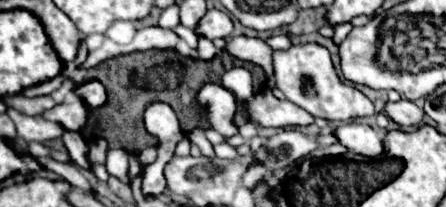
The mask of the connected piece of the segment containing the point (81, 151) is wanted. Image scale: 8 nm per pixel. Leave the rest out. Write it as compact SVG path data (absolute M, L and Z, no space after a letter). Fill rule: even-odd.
M66 131L62 139L64 139L64 145L66 145L72 161L74 161L78 167L82 167L82 169L92 171L92 165L90 165L90 161L88 161L88 143L86 143L82 137L76 137L74 131Z

